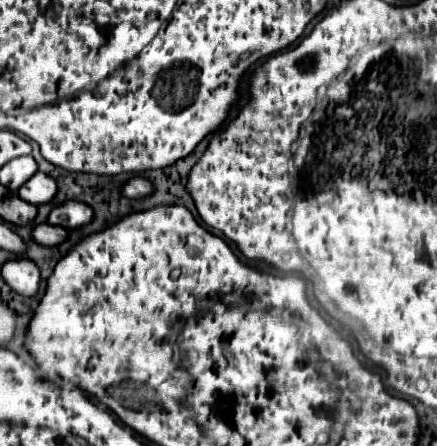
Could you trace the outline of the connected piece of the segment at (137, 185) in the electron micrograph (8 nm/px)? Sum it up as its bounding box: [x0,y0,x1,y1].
[121,176,153,198]

